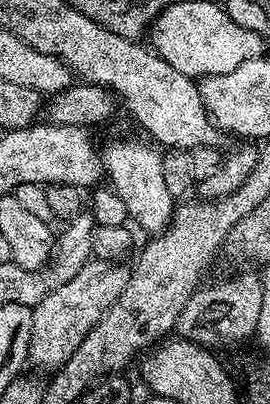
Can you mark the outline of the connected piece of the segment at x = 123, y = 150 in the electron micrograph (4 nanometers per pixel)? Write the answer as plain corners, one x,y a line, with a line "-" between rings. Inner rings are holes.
123,140
105,152
103,166
106,179
111,179
110,187
119,195
121,202
125,202
130,223
135,223
146,234
158,234
171,224
177,200
171,197
171,188
167,185
167,172
163,169
164,153
158,147
147,144
139,140

